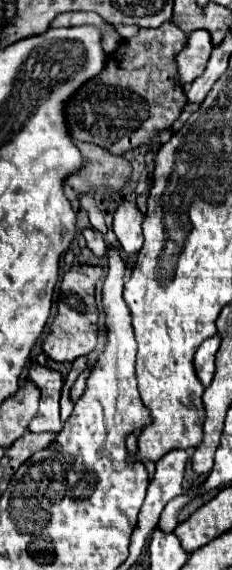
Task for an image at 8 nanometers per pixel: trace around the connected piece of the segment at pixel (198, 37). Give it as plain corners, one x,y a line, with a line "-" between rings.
201,29
189,35
189,41
185,49
177,55
177,65
179,65
179,83
191,83
205,71
205,63
209,61
209,53
213,51
213,43
209,37
209,31

